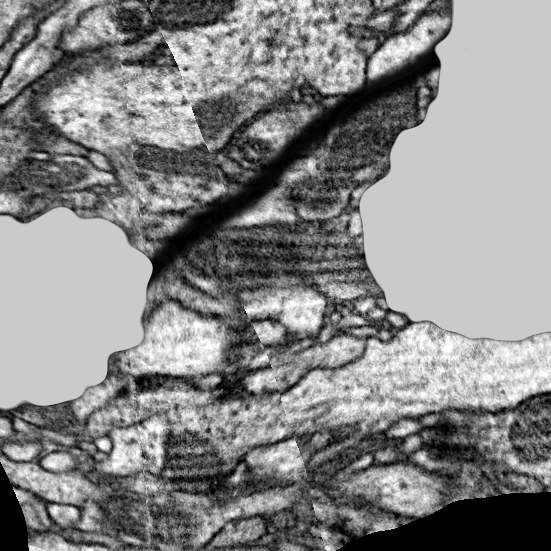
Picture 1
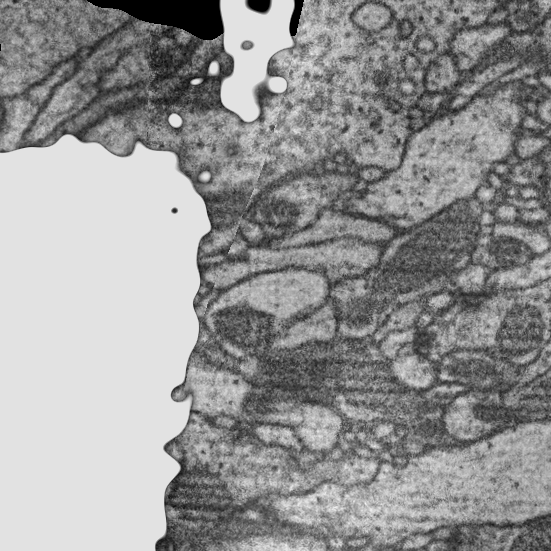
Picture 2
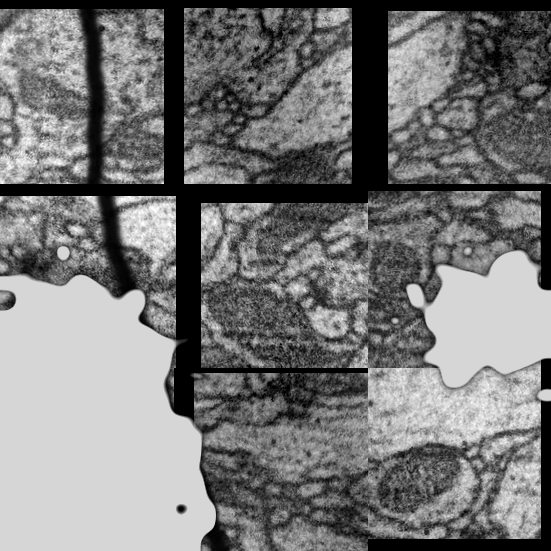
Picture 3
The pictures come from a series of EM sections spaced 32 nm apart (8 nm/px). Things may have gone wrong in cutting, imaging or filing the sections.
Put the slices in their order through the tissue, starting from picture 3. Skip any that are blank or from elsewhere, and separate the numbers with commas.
3, 2, 1

